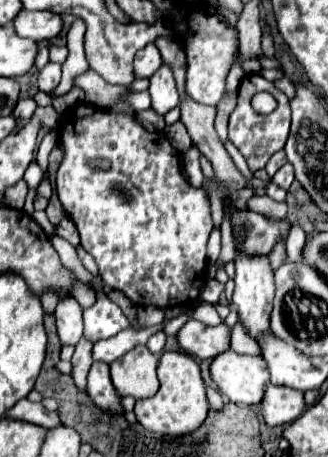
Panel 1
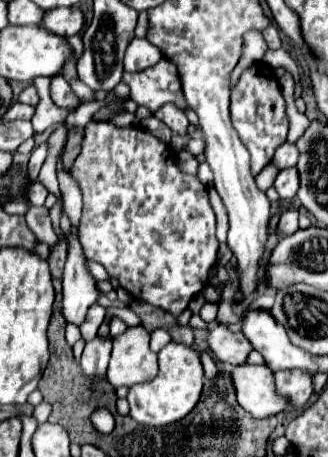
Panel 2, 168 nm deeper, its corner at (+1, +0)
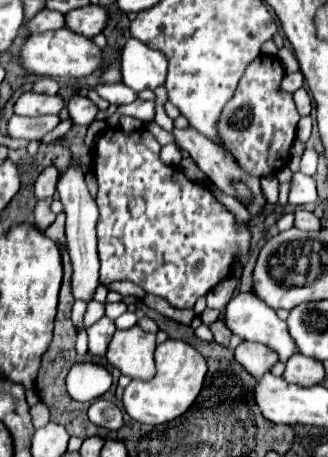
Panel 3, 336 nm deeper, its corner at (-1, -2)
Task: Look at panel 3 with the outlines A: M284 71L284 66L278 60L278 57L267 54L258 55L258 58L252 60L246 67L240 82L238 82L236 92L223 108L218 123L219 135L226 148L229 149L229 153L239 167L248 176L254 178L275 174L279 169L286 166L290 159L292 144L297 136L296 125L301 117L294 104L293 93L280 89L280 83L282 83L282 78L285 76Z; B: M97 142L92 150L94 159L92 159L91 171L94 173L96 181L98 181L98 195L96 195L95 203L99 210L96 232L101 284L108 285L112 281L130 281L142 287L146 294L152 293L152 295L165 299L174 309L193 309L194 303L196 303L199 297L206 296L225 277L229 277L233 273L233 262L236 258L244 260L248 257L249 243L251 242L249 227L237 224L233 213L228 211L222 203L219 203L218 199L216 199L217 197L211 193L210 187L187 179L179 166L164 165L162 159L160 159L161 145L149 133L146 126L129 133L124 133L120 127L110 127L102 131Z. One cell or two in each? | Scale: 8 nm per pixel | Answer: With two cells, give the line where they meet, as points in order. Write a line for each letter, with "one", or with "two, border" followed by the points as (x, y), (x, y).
A: one
B: one

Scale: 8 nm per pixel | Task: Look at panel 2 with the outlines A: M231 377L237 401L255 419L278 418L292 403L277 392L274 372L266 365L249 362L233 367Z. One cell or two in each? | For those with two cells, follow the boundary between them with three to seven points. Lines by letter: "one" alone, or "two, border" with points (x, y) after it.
A: one

